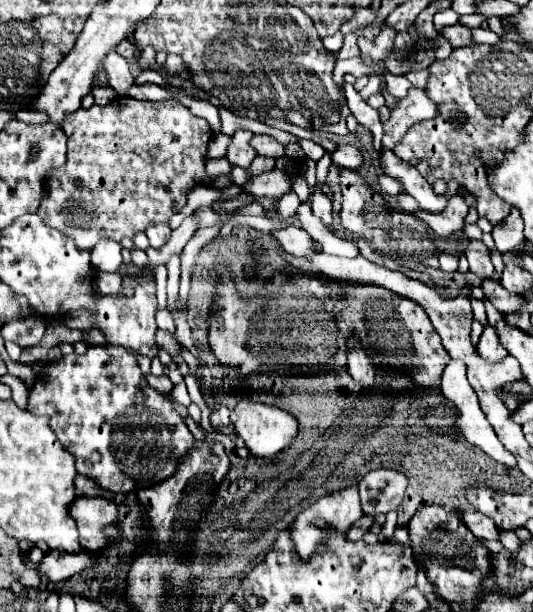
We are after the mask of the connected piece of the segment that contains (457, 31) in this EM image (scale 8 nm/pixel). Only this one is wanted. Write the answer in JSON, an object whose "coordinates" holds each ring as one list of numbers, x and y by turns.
{"coordinates":[[454,25,454,27,444,27,440,31,440,35,444,39,448,39,448,43,452,45,452,49,458,49,458,47,468,47,472,45,472,29,466,27,466,25]]}

